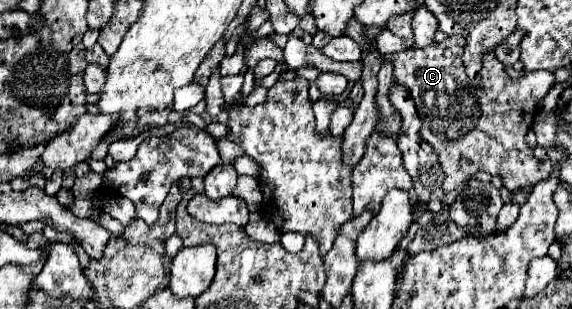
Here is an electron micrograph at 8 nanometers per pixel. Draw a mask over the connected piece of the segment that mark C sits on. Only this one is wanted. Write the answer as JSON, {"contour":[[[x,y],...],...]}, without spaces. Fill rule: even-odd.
{"contour":[[[453,35],[453,37],[447,37],[443,43],[433,43],[433,45],[425,47],[425,49],[405,49],[405,51],[401,51],[401,53],[381,55],[381,59],[387,59],[387,61],[393,63],[393,81],[399,83],[399,85],[403,85],[403,87],[407,87],[409,95],[413,97],[413,101],[415,101],[415,105],[417,105],[417,111],[419,111],[419,117],[421,117],[421,137],[423,137],[427,143],[433,145],[433,149],[435,149],[437,155],[439,155],[439,163],[441,163],[441,167],[443,167],[443,171],[445,171],[443,191],[449,193],[449,191],[457,189],[463,181],[471,179],[471,177],[473,177],[475,173],[479,173],[479,171],[487,171],[487,173],[491,173],[491,175],[501,175],[505,187],[507,187],[511,193],[515,193],[515,191],[519,191],[519,189],[523,189],[523,187],[527,187],[527,185],[535,185],[535,183],[541,181],[541,179],[547,179],[549,173],[551,173],[551,161],[547,159],[545,163],[541,163],[541,161],[535,159],[533,149],[525,143],[525,133],[529,131],[529,127],[531,127],[531,123],[533,123],[535,109],[539,107],[539,101],[549,93],[549,89],[551,89],[553,83],[555,83],[553,73],[549,73],[549,71],[531,71],[531,73],[521,75],[519,79],[511,79],[511,77],[507,75],[505,67],[501,67],[501,63],[495,59],[495,55],[489,53],[489,85],[483,85],[483,87],[489,87],[489,93],[479,91],[479,87],[469,89],[469,77],[465,75],[465,65],[463,65],[463,59],[461,59],[461,57],[463,57],[463,45],[465,45],[465,37],[461,37],[461,35]]]}

